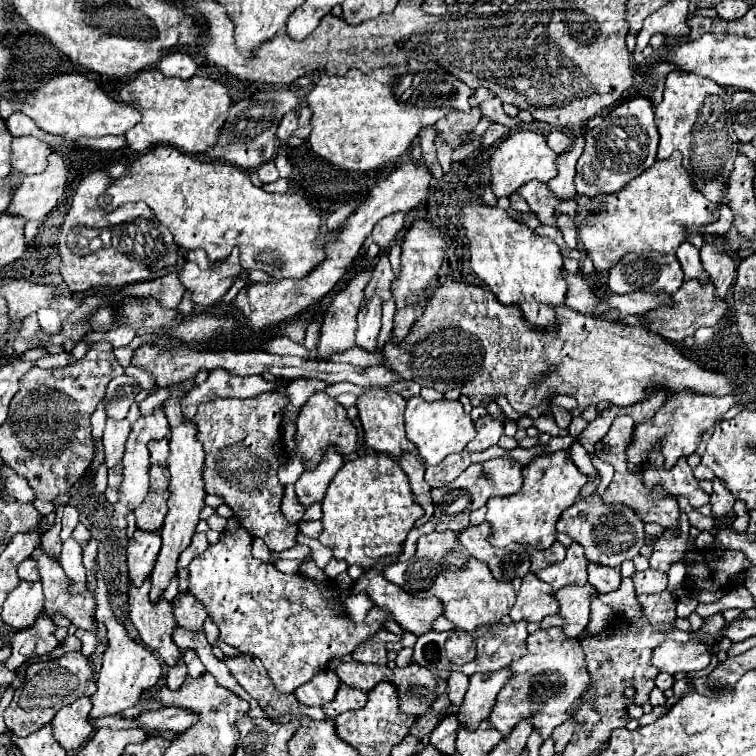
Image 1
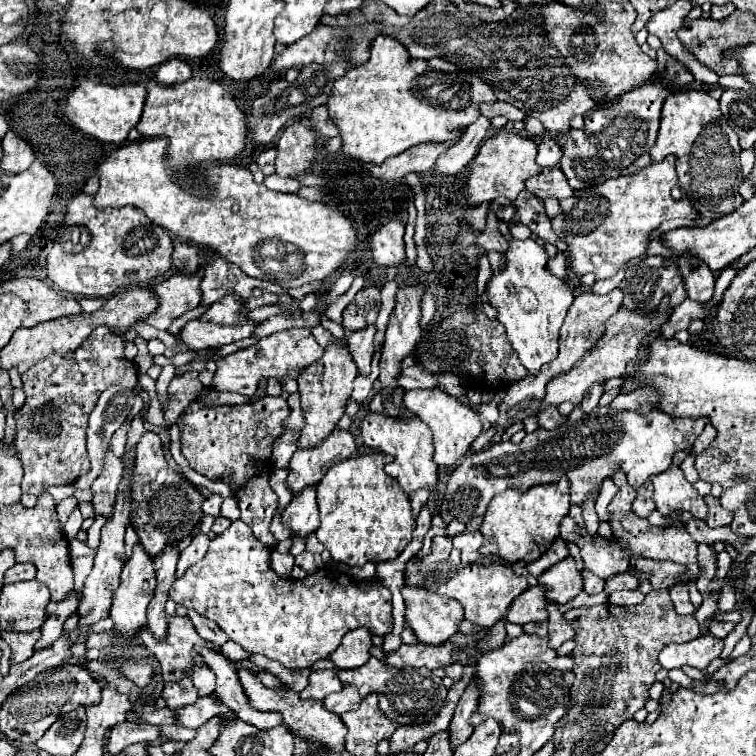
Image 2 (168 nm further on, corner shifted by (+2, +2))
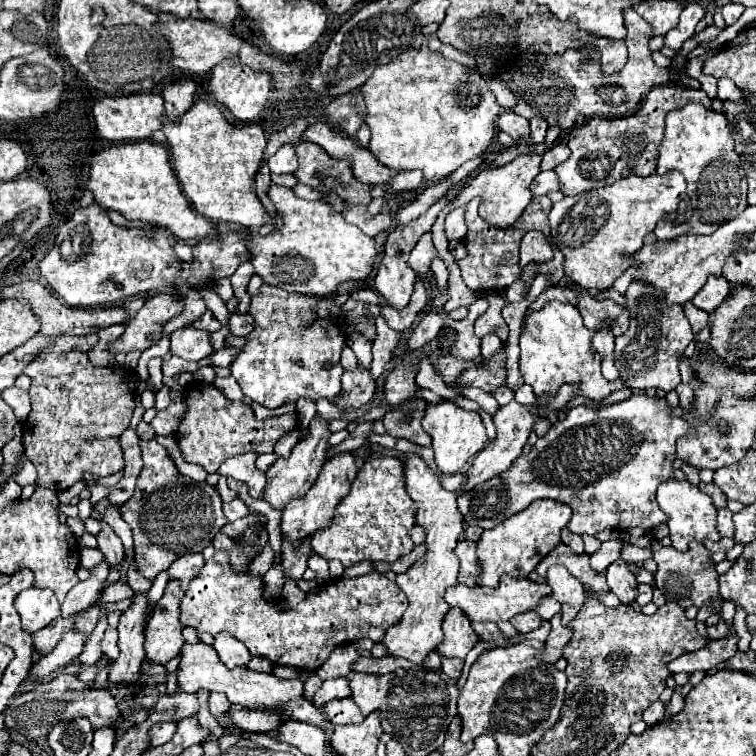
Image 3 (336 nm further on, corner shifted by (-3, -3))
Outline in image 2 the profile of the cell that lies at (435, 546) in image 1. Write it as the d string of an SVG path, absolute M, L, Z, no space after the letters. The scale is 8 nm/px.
M435 538L433 552L425 558L409 562L407 572L409 586L425 586L435 594L459 600L465 608L465 620L471 620L483 628L491 628L497 620L501 620L511 602L529 588L525 576L515 574L511 566L505 566L501 562L463 566L459 560L459 552L451 544L451 538Z

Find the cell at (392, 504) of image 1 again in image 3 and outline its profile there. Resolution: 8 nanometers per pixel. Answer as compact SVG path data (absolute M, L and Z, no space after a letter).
M395 457L374 458L368 463L364 463L364 469L358 471L356 479L352 481L350 493L336 505L334 517L330 521L330 527L320 529L318 533L312 535L312 551L320 553L326 559L338 559L344 567L350 567L360 561L386 561L394 563L396 559L408 555L414 549L414 543L410 539L410 529L414 527L416 521L416 507L414 501L406 495L404 489L404 479L402 479L402 461Z

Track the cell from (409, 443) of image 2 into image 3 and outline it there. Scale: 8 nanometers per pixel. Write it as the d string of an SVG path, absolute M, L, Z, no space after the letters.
M418 453L404 455L404 481L410 499L414 499L418 507L416 523L426 529L428 551L426 557L414 563L406 573L396 575L396 583L406 593L410 605L398 627L390 627L390 631L386 631L386 639L382 643L388 647L390 655L422 665L426 653L434 651L442 641L442 619L450 609L450 605L444 601L444 593L448 587L458 583L458 557L454 555L454 547L462 533L462 515L456 509L456 495L442 487L438 475Z

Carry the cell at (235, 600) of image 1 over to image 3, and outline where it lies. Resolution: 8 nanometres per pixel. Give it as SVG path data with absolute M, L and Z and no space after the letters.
M244 531L234 543L250 557L244 571L234 571L230 565L230 553L220 549L206 561L200 575L190 583L180 601L180 623L192 625L200 631L216 635L228 631L242 641L252 655L266 657L274 665L290 665L306 671L318 669L334 651L334 647L352 643L364 637L380 643L386 631L400 623L408 599L400 587L386 579L382 573L372 571L362 577L340 577L320 591L308 593L304 601L294 609L280 609L280 601L264 599L262 577L250 573L252 559L260 553L258 535Z

